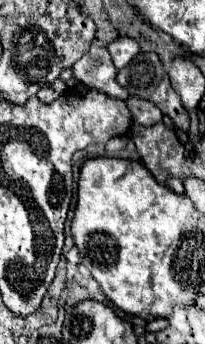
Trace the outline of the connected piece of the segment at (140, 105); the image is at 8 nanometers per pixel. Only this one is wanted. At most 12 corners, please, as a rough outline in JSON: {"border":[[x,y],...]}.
{"border":[[136,96],[126,100],[132,122],[154,126],[162,112],[152,102]]}

